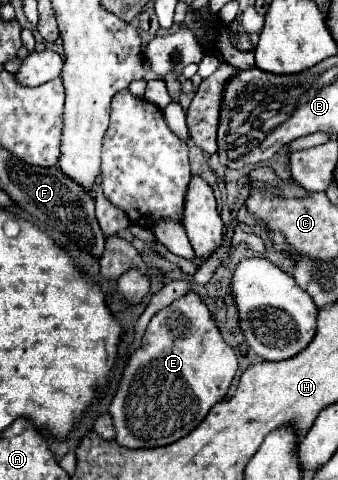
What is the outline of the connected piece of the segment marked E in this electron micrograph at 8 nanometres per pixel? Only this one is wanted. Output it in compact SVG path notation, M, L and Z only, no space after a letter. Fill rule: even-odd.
M187 292L151 318L141 348L131 356L123 372L119 388L109 406L117 432L115 440L125 448L155 448L181 440L201 424L213 404L225 398L235 372L237 356L221 338L209 308L195 292Z

